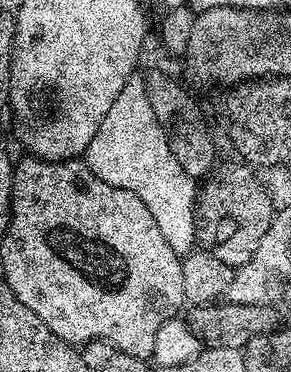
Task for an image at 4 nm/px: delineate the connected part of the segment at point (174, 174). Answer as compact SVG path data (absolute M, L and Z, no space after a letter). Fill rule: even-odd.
M132 78L121 86L117 98L113 98L113 106L109 106L101 126L97 126L93 142L89 142L85 162L101 182L121 186L149 206L161 238L165 238L176 254L186 254L196 247L197 184L181 170L181 162L173 158L163 127L157 122L157 114L153 114L153 106L149 106L147 86L142 79Z

